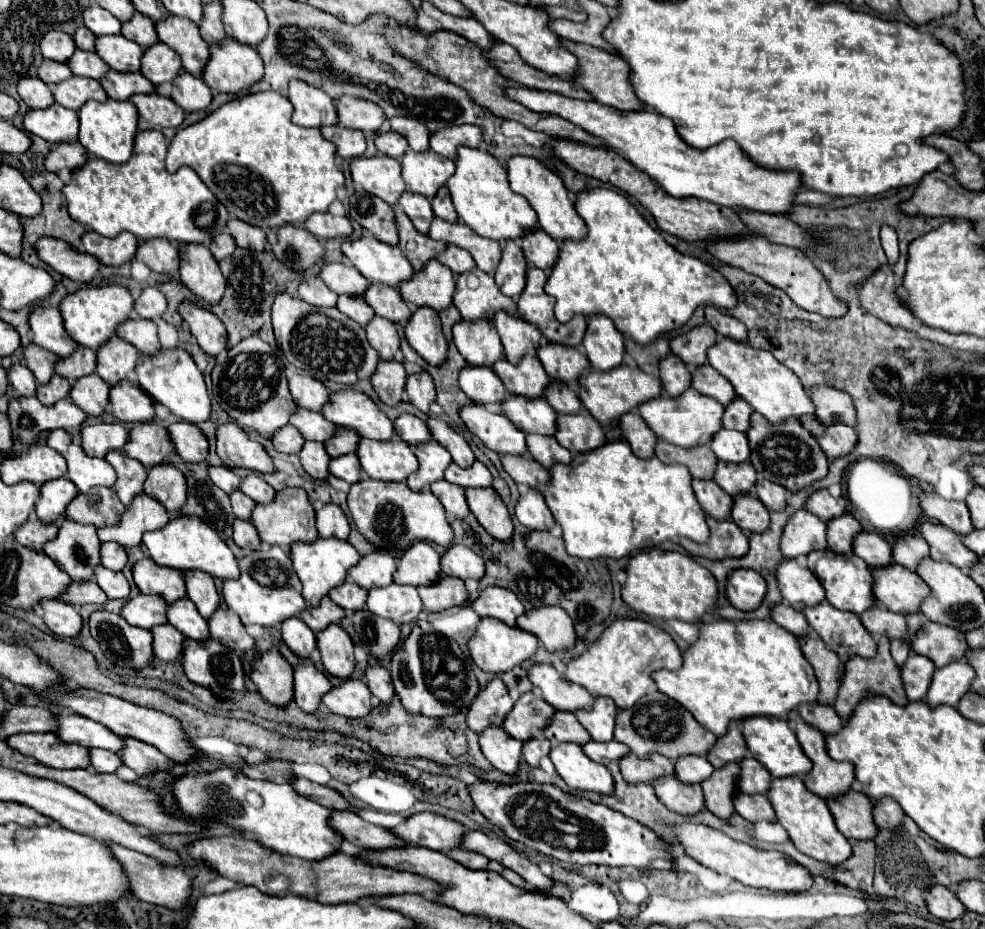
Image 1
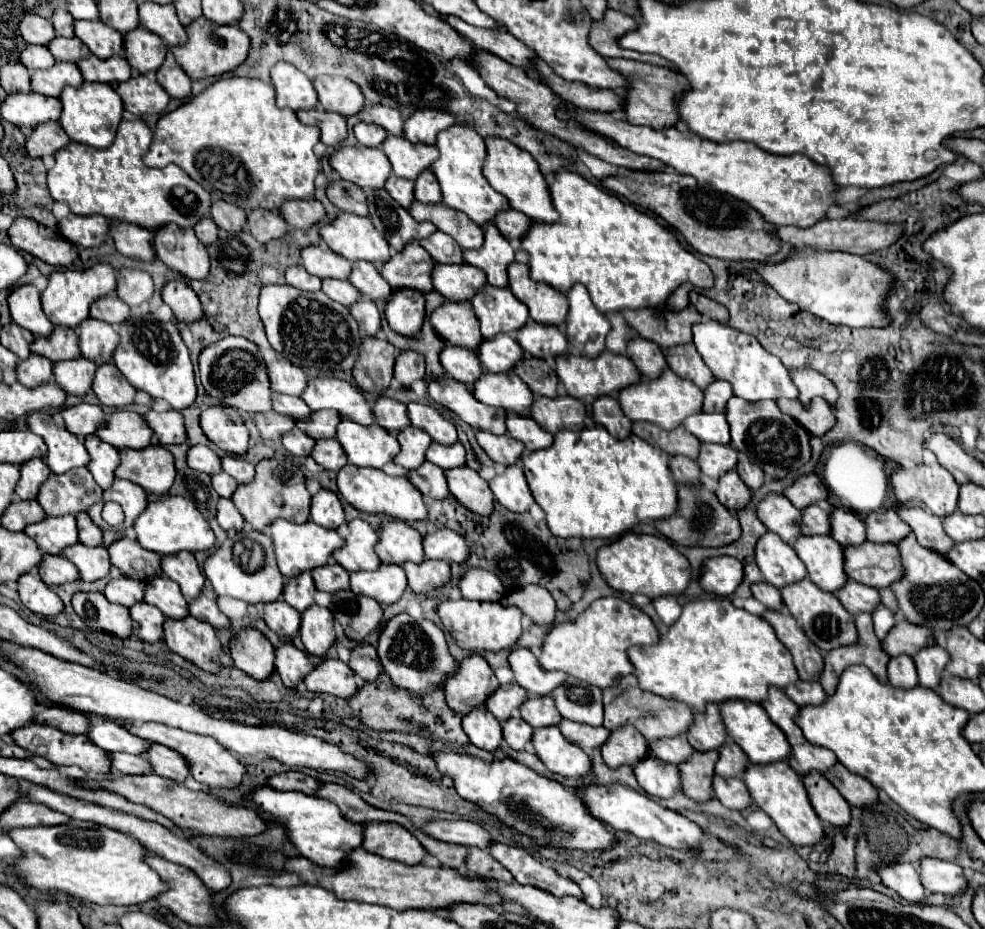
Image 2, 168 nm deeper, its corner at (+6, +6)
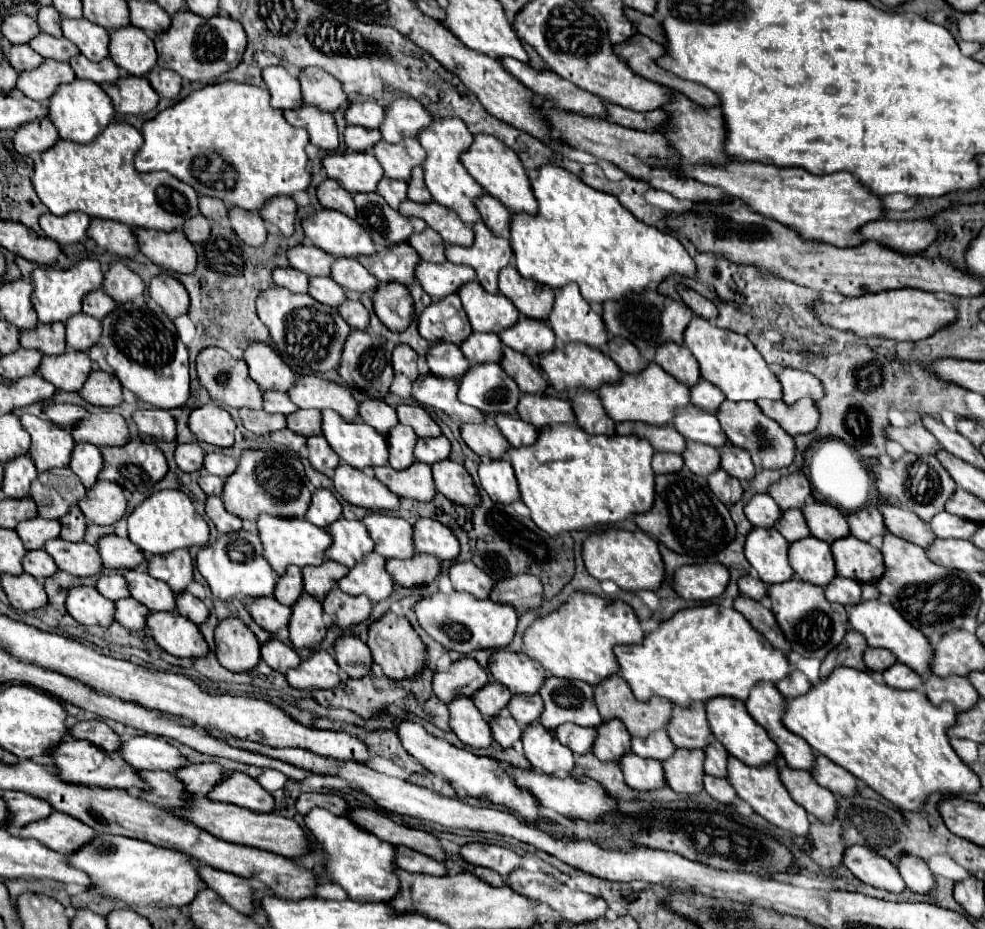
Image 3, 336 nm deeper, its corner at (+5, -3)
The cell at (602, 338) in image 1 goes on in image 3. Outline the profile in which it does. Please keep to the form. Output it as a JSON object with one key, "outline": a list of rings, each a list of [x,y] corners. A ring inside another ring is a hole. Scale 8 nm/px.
{"outline":[[[568,283],[556,291],[548,323],[554,329],[558,343],[584,343],[588,347],[602,347],[608,343],[602,317],[596,315],[582,299],[576,283]]]}

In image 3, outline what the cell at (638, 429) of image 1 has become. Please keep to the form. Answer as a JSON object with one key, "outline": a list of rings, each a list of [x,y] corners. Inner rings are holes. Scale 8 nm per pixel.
{"outline":[[[576,391],[576,395],[572,397],[572,409],[576,413],[578,427],[582,427],[586,433],[616,435],[616,431],[614,431],[616,423],[606,415],[598,393],[594,393],[594,391]]]}

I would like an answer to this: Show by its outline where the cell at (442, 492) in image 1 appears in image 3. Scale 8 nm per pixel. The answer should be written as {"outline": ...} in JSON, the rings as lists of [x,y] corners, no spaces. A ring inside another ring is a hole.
{"outline":[[[414,463],[404,471],[392,467],[374,467],[376,477],[390,487],[398,497],[408,497],[416,501],[432,501],[438,493],[432,479],[432,467],[426,463]]]}

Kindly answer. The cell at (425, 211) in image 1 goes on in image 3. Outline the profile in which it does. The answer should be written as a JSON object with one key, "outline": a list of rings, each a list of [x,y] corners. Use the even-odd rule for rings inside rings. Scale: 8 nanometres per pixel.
{"outline":[[[382,179],[378,183],[378,193],[386,199],[386,203],[390,203],[392,209],[398,209],[400,203],[406,199],[406,191],[408,191],[408,183],[406,181],[394,181],[394,179]]]}

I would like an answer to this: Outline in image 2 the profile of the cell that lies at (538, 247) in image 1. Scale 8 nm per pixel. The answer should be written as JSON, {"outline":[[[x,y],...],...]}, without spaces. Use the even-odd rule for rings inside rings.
{"outline":[[[501,210],[495,216],[495,224],[499,228],[499,232],[513,244],[517,246],[521,242],[521,234],[525,234],[525,222],[531,222],[523,212],[519,210]]]}

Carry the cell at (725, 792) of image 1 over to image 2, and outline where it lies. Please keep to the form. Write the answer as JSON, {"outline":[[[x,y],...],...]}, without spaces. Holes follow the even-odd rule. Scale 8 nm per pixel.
{"outline":[[[717,750],[707,752],[693,752],[691,758],[679,764],[679,778],[681,790],[685,796],[693,798],[695,802],[707,802],[713,798],[713,766],[717,762]]]}

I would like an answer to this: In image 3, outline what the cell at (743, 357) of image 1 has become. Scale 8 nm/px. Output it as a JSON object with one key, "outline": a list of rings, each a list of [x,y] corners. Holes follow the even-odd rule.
{"outline":[[[694,317],[684,331],[684,345],[700,363],[700,373],[706,381],[716,385],[730,401],[758,401],[758,399],[782,399],[782,387],[778,377],[770,371],[758,349],[740,333],[720,329],[706,319]]]}

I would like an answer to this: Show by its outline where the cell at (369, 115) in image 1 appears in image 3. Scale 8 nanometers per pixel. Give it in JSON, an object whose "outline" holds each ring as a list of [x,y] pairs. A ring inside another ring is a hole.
{"outline":[[[318,67],[304,69],[300,73],[300,85],[302,85],[304,103],[318,107],[320,111],[334,113],[350,103],[342,83],[332,75],[328,75],[324,69]]]}

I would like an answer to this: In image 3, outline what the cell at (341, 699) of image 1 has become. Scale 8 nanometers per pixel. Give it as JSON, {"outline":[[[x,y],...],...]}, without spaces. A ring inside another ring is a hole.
{"outline":[[[314,651],[314,655],[302,661],[300,667],[286,673],[288,683],[294,689],[314,691],[314,689],[334,689],[340,685],[338,663],[330,657],[328,651]]]}

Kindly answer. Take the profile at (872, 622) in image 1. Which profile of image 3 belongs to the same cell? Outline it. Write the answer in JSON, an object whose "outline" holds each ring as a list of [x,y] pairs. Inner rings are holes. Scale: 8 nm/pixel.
{"outline":[[[836,577],[828,587],[826,587],[826,599],[830,603],[840,603],[846,609],[858,605],[862,599],[862,589],[860,583],[854,579],[844,579],[844,577]]]}

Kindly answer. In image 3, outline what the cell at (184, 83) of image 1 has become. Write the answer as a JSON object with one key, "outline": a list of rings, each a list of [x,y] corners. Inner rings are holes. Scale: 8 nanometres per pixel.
{"outline":[[[154,67],[150,73],[148,73],[148,81],[150,85],[154,87],[154,91],[160,95],[160,97],[166,97],[166,99],[176,99],[180,89],[182,89],[182,79],[178,73],[174,71],[168,71],[168,69],[162,69],[162,67]]]}

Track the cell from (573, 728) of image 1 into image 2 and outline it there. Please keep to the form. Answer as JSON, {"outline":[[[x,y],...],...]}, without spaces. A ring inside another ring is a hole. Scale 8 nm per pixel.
{"outline":[[[531,696],[527,702],[519,706],[521,718],[529,722],[533,728],[545,728],[545,726],[557,726],[561,716],[557,714],[557,708],[553,706],[551,696]]]}

